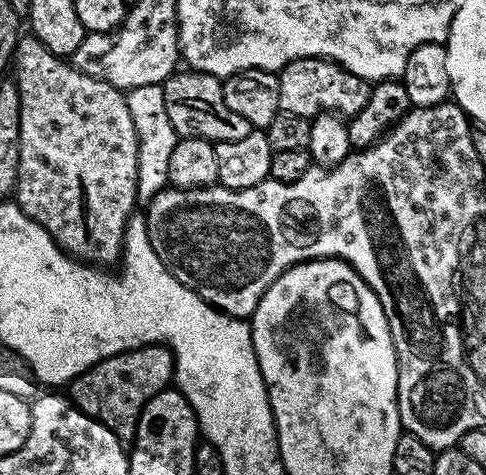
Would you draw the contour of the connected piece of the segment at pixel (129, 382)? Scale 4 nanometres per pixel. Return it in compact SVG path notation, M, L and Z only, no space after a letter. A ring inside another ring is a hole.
M139 346L136 350L127 350L121 354L104 358L98 365L90 367L77 378L73 378L70 383L70 389L72 389L70 397L83 414L98 420L98 424L102 424L106 428L110 428L110 432L114 432L114 436L119 442L128 444L136 436L142 408L146 408L146 404L158 392L169 389L175 373L176 365L167 346Z

